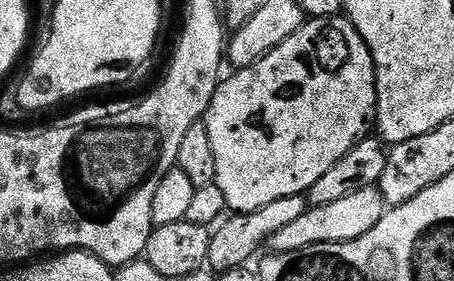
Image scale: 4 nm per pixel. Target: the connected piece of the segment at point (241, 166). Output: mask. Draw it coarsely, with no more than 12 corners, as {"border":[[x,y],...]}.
{"border":[[310,18],[203,120],[238,215],[305,195],[377,117],[373,58]]}

